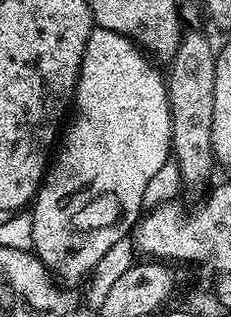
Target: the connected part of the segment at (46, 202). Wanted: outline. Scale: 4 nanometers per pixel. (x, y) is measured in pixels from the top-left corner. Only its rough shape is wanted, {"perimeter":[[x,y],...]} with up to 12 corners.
{"perimeter":[[92,29],[30,207],[60,281],[134,231],[172,157],[167,79]]}

